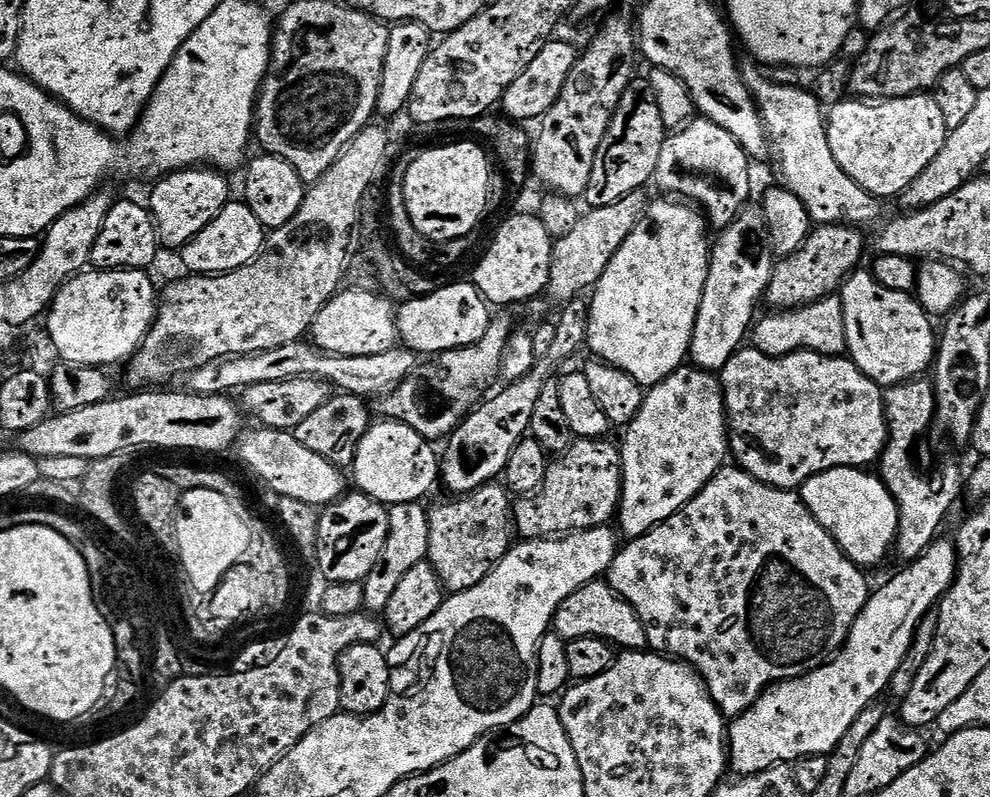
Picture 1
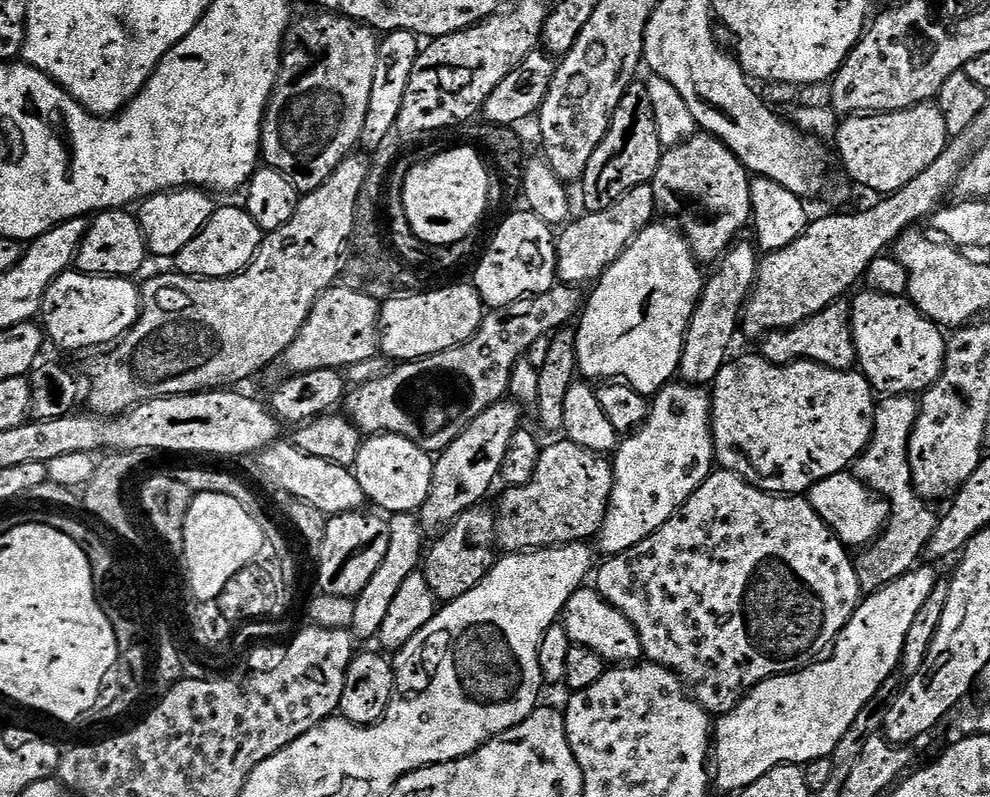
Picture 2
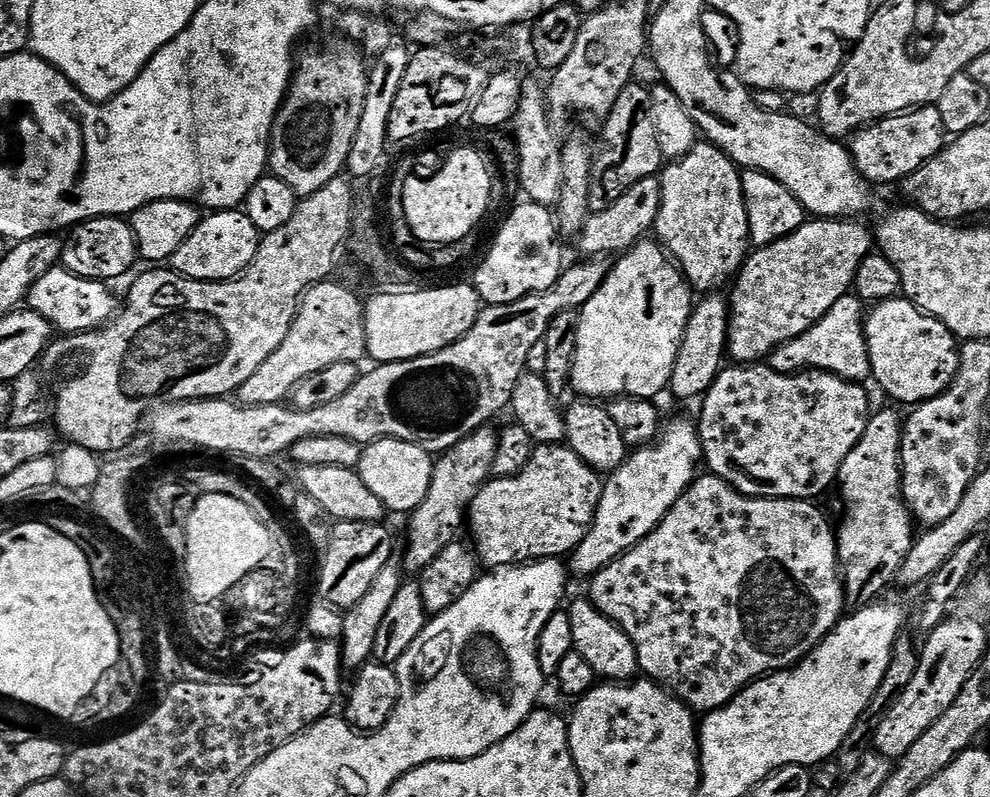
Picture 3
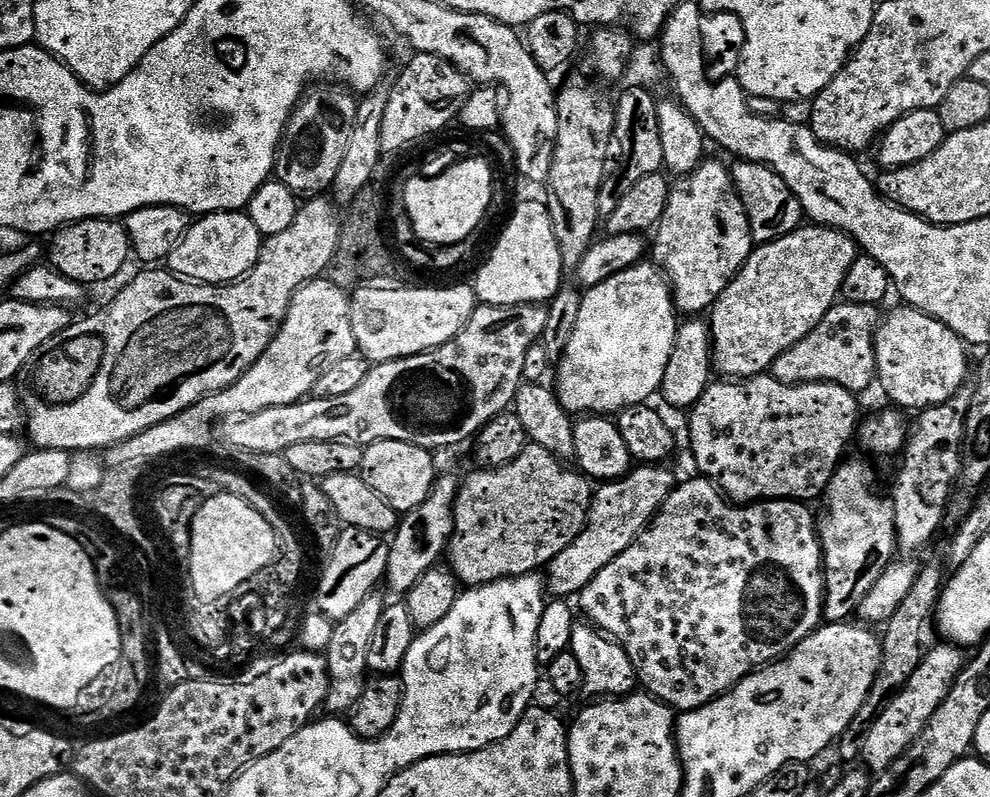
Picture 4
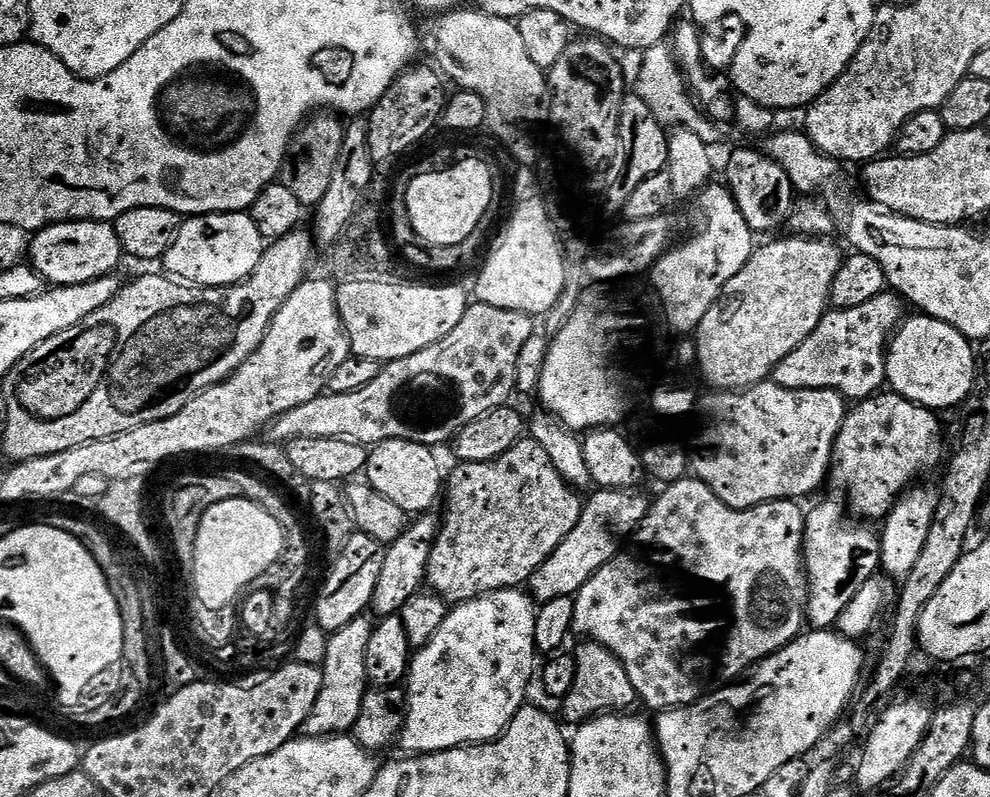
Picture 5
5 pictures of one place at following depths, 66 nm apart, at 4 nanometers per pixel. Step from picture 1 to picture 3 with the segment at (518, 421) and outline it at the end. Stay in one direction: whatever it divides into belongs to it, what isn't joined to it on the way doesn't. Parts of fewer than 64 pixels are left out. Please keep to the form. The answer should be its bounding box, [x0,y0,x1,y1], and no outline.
[402,426,498,574]

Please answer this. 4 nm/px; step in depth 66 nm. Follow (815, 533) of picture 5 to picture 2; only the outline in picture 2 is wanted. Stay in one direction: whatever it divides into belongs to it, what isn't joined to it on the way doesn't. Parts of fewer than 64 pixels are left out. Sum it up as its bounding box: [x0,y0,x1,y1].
[854,395,938,594]

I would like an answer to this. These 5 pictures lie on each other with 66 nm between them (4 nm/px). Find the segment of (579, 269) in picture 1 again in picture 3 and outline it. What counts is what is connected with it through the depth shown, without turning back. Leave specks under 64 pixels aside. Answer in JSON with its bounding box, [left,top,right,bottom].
[578,175,662,257]

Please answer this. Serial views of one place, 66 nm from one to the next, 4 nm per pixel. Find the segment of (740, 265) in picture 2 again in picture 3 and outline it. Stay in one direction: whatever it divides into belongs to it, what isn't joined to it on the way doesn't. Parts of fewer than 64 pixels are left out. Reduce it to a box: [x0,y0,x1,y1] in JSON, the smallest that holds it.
[670,294,729,400]

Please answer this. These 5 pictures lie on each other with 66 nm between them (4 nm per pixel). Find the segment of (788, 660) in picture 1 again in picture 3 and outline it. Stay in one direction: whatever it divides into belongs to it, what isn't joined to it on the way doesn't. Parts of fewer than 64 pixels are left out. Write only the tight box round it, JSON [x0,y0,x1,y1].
[590,474,846,714]

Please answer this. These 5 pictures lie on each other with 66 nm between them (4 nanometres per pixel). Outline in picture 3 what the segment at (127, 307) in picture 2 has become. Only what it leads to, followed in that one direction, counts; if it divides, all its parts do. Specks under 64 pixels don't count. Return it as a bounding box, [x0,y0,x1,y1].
[27,266,118,334]

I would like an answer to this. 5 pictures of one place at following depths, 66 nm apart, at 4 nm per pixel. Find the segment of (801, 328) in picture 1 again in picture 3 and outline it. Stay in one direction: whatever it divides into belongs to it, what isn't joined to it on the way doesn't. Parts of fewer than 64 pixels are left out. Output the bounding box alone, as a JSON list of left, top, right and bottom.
[770,294,871,382]

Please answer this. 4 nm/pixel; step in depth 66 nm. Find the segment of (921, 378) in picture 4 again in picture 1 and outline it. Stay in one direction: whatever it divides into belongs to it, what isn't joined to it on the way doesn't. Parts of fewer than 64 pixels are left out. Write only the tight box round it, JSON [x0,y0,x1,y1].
[838,270,938,389]

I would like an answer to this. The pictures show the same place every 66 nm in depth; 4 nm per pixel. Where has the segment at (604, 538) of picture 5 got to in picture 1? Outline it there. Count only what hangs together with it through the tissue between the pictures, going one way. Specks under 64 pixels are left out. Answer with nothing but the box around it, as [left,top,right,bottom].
[618,366,730,538]

